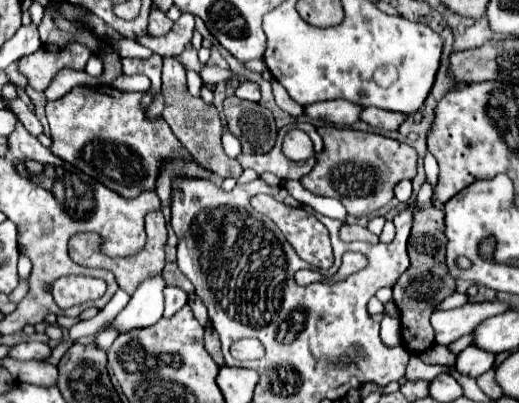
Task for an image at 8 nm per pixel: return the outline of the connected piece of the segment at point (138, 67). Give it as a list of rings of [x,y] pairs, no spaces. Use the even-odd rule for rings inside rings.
[[[152,56],[148,60],[122,60],[124,74],[144,74],[152,80],[152,88],[144,96],[144,108],[148,108],[148,104],[160,92],[160,68],[162,68],[160,56]]]

